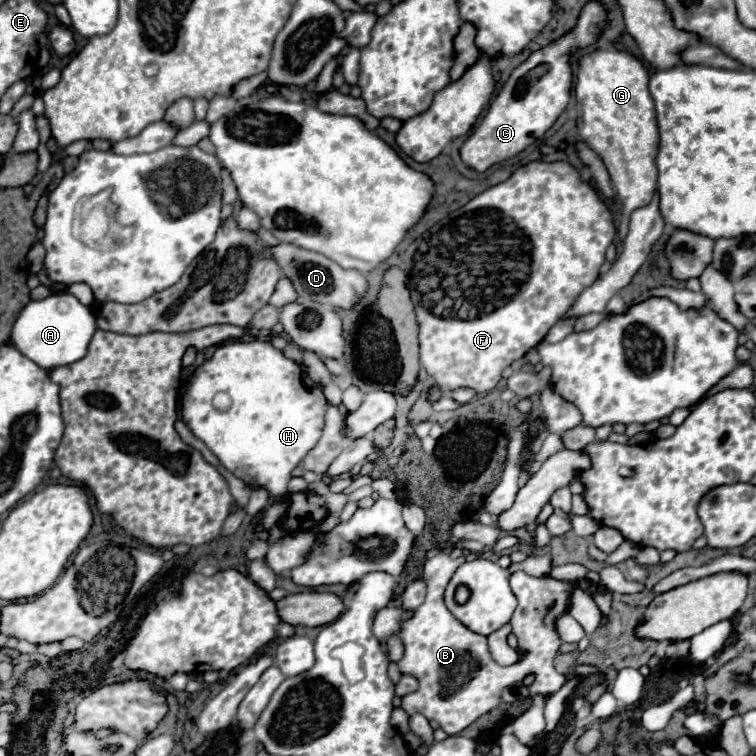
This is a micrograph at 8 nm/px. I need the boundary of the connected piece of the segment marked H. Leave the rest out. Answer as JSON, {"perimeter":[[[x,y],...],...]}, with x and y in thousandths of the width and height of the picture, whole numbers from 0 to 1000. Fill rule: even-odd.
{"perimeter":[[[345,448],[300,451],[290,456],[279,475],[271,475],[263,485],[258,485],[253,504],[242,507],[237,522],[239,554],[255,575],[284,599],[300,623],[324,636],[329,644],[353,647],[361,657],[380,652],[385,623],[422,583],[433,541],[435,533],[425,512],[406,496],[401,483],[377,472],[374,464]],[[290,522],[298,522],[298,530],[290,530]]]}

